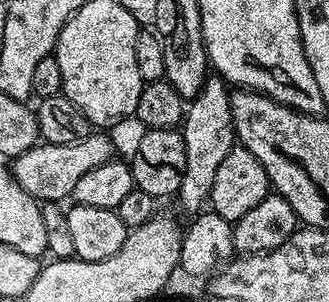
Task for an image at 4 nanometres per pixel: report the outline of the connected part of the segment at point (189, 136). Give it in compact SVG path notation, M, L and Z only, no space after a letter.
M220 78L206 79L203 90L193 100L188 101L183 133L186 144L186 173L183 174L181 188L176 199L181 200L189 214L196 214L206 207L211 186L215 182L215 174L227 158L227 154L235 146L233 119L231 118L230 89Z

